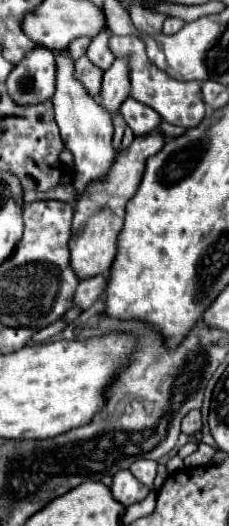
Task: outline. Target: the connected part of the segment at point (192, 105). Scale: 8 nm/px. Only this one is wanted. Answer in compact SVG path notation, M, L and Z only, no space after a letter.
M134 34L112 36L110 48L116 54L116 58L130 56L130 82L132 82L130 96L134 96L138 102L154 108L166 122L170 122L174 126L182 126L182 128L194 128L206 116L206 104L202 102L202 96L200 96L202 84L200 82L180 82L180 80L170 78L166 72L162 72L158 66L154 66L148 60L146 46L138 36L134 36Z

